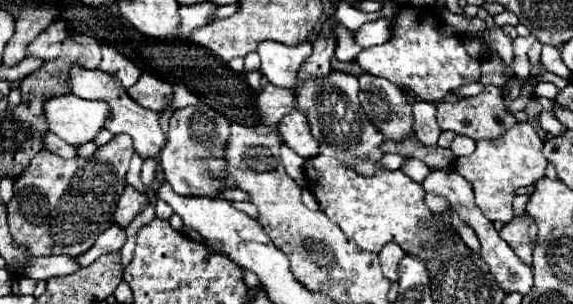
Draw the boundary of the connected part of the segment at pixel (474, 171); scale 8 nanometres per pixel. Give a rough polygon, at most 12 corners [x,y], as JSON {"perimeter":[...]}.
{"perimeter":[[530,123],[476,141],[454,169],[480,211],[508,223],[516,189],[544,177],[548,161]]}

